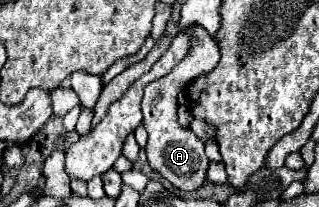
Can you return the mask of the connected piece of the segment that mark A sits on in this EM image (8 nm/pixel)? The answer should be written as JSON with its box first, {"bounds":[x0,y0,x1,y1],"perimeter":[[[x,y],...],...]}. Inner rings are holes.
{"bounds":[141,25,219,191],"perimeter":[[[193,25],[191,29],[193,29],[193,47],[187,59],[183,59],[169,75],[149,83],[145,87],[141,103],[142,125],[149,133],[147,141],[149,165],[153,171],[157,171],[161,177],[165,177],[173,187],[181,191],[197,191],[205,183],[209,159],[203,151],[205,143],[193,131],[187,131],[177,123],[177,95],[179,89],[185,89],[185,83],[189,79],[195,79],[201,73],[209,73],[219,59],[219,51],[217,45],[213,45],[211,35],[201,25]]]}

